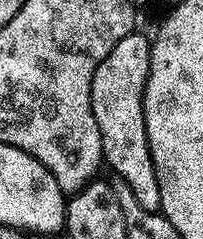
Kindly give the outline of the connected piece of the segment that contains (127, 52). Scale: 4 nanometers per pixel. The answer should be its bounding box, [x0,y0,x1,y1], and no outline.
[91,30,160,212]

